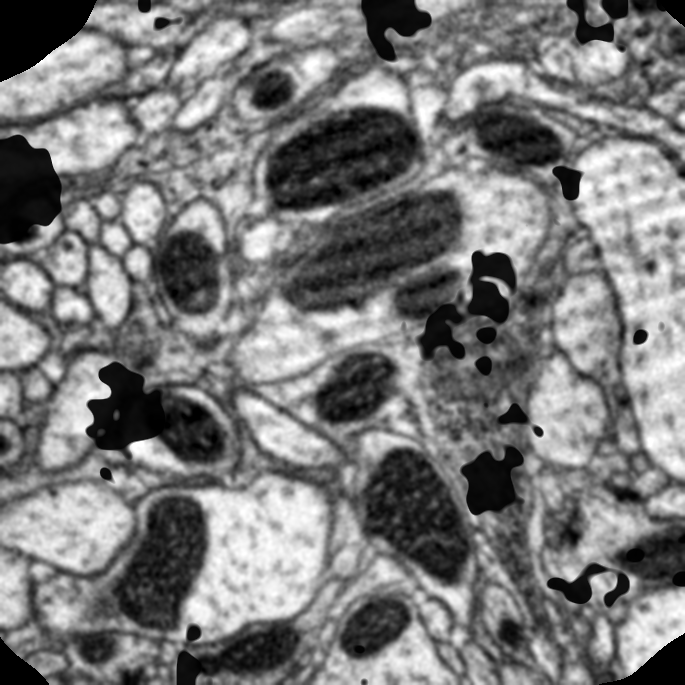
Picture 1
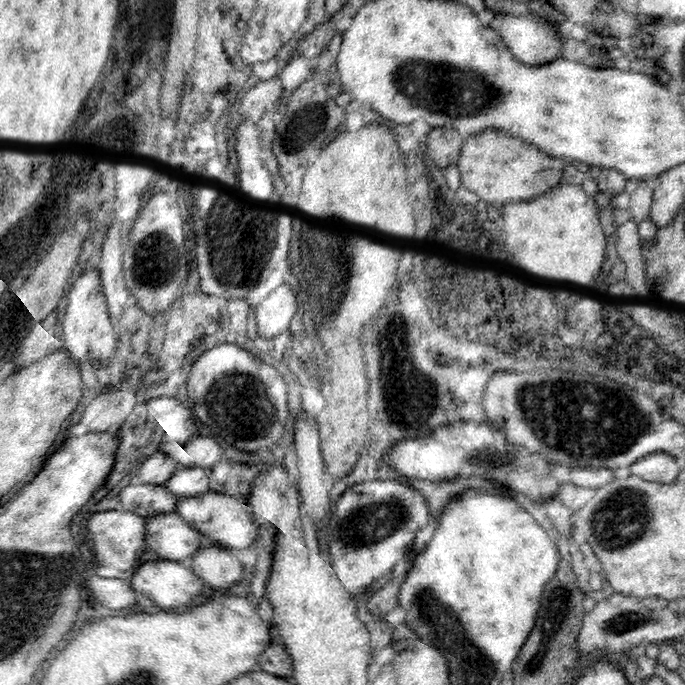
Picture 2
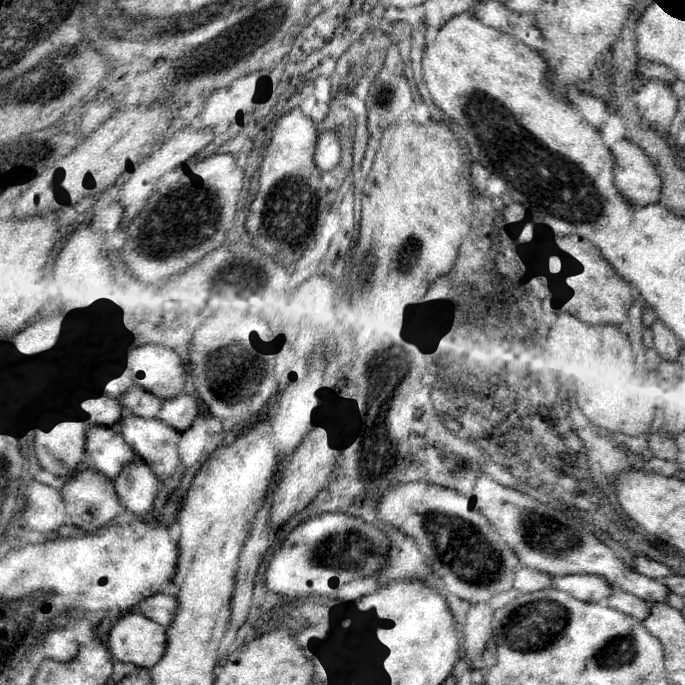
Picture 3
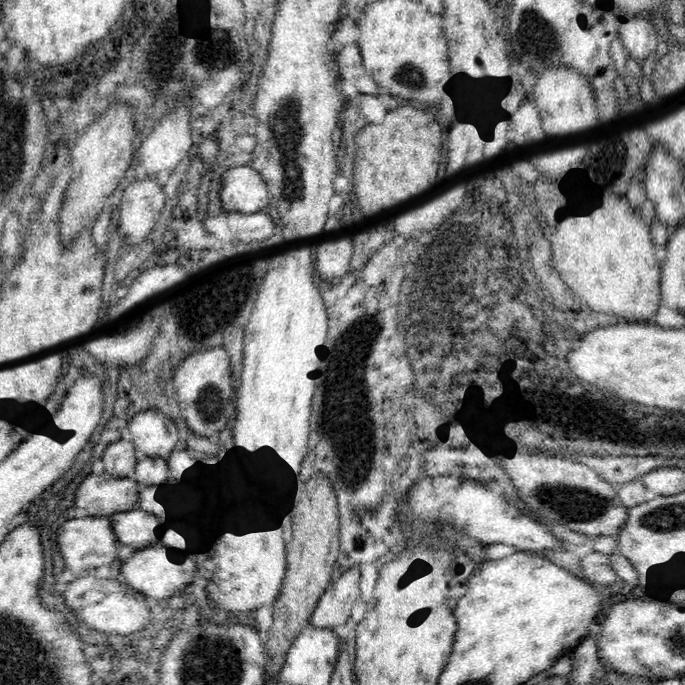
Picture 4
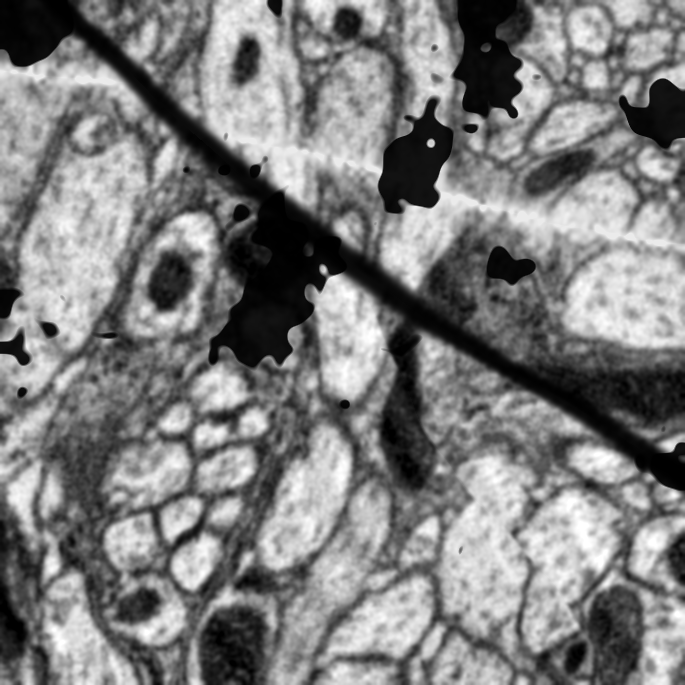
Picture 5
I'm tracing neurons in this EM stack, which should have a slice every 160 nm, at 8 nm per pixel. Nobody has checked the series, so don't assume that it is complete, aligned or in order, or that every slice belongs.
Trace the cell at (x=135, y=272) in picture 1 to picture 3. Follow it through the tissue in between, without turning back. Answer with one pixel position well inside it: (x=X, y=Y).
(x=180, y=412)

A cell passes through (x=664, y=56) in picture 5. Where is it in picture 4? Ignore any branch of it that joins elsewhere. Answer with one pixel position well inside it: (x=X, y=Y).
(x=680, y=69)

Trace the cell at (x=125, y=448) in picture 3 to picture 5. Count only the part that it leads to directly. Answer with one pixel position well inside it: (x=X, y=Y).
(x=179, y=519)

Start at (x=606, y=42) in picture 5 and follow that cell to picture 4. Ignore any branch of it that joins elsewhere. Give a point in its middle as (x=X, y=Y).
(x=640, y=37)

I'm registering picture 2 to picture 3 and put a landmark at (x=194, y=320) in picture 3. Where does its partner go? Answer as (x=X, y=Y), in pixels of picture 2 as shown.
(x=180, y=365)

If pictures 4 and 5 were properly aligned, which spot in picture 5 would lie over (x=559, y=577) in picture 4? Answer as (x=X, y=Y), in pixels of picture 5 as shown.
(x=595, y=502)

